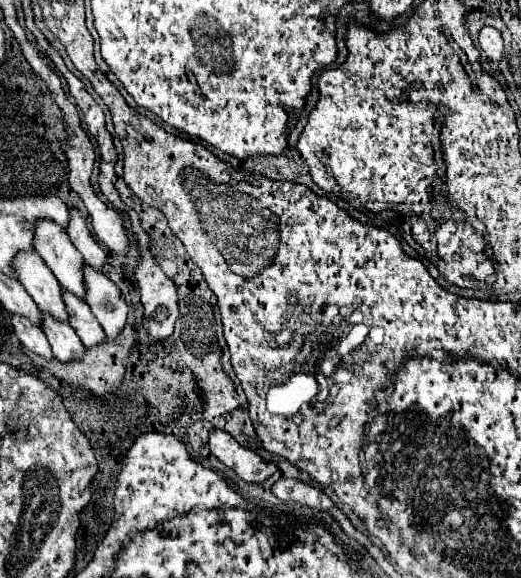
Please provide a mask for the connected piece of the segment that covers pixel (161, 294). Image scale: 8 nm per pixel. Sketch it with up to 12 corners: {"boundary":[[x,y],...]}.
{"boundary":[[134,209],[136,283],[144,327],[152,339],[172,335],[178,319],[176,283],[150,253],[150,237]]}

